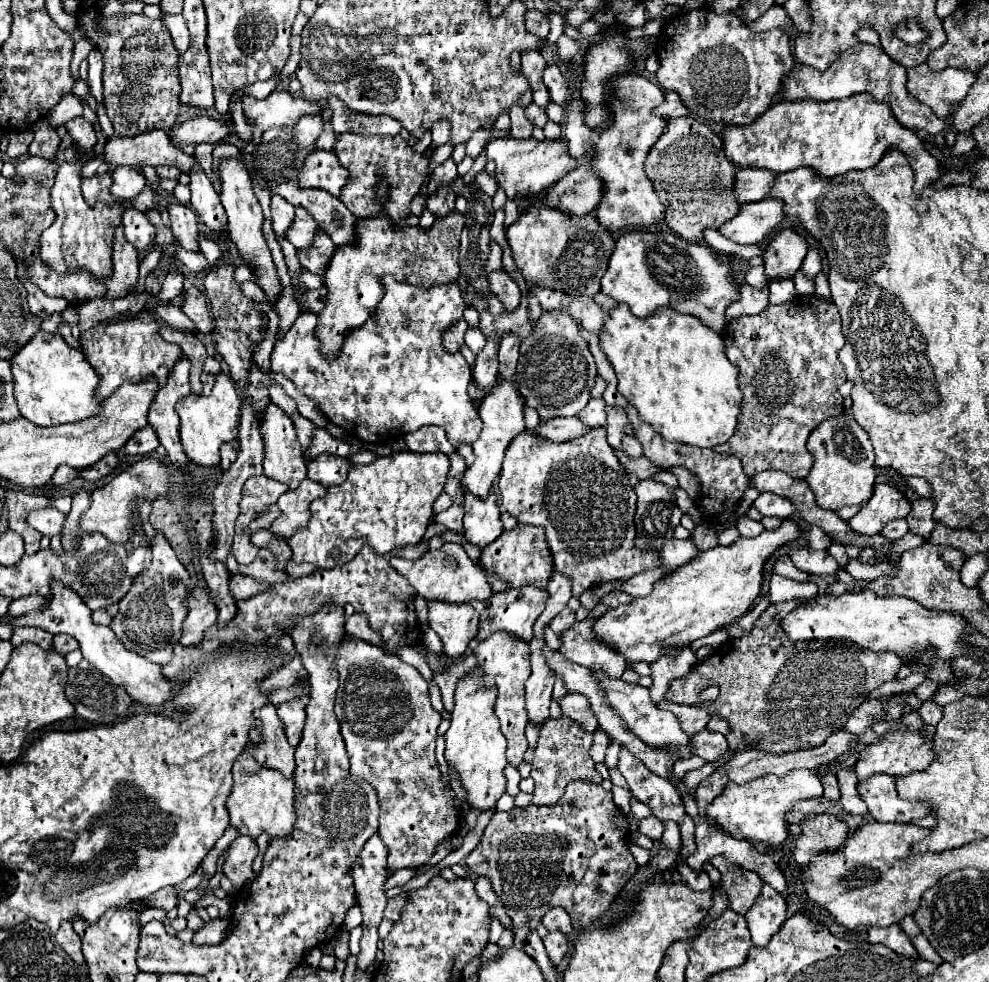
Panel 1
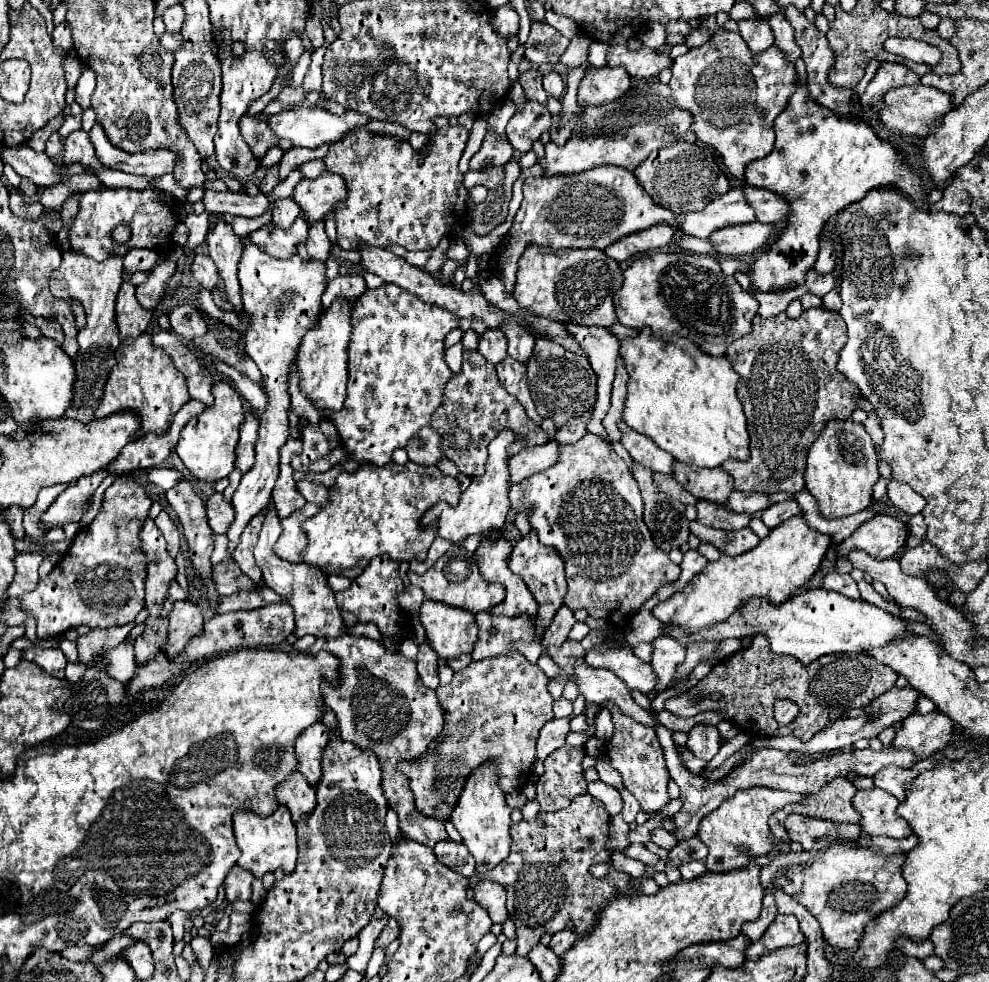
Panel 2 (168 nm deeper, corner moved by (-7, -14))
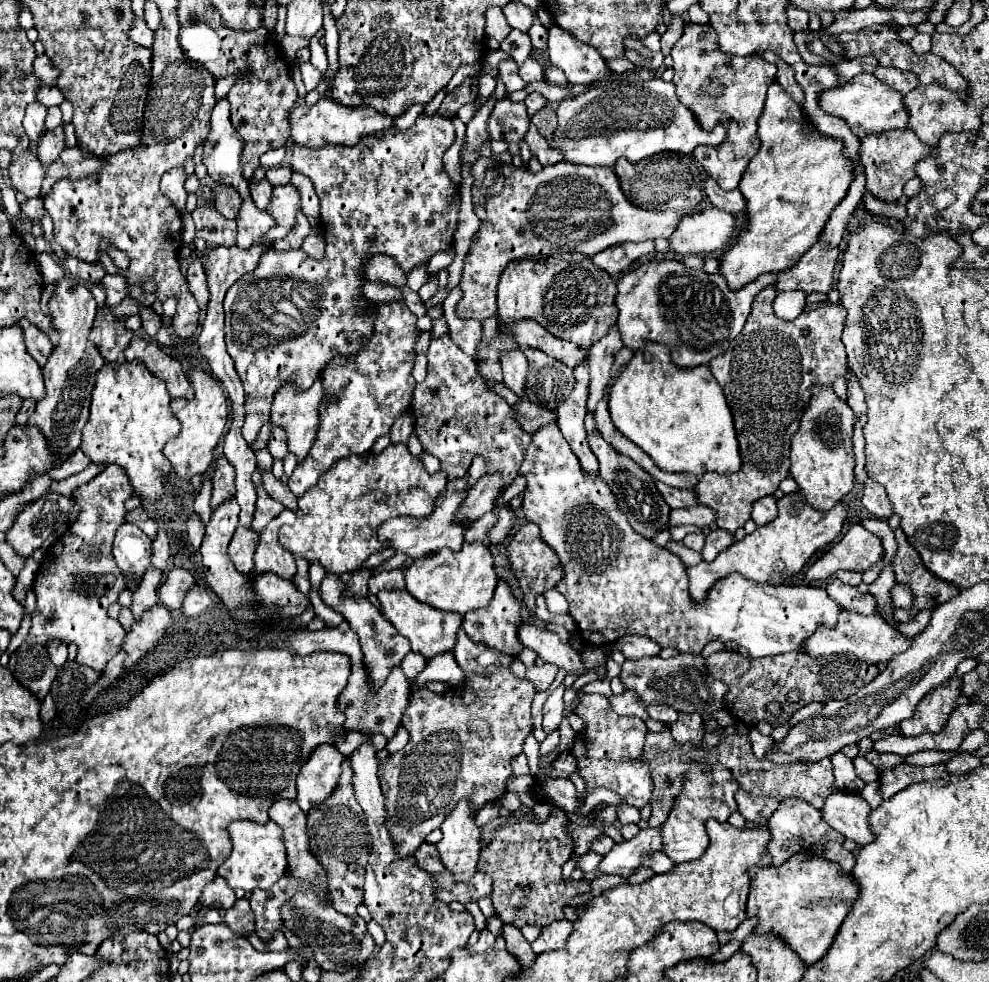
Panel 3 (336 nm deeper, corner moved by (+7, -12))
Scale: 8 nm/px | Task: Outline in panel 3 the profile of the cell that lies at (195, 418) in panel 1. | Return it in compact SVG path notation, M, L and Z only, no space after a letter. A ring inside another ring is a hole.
M192 369L188 379L190 379L196 395L192 401L186 401L186 399L172 401L172 411L178 417L178 421L182 423L182 431L178 433L178 437L168 441L168 445L164 447L164 455L172 463L176 475L186 481L190 481L194 475L204 473L210 467L210 463L214 459L214 447L218 445L220 437L224 435L226 421L228 421L226 397L224 397L222 387L218 385L218 381L200 369Z

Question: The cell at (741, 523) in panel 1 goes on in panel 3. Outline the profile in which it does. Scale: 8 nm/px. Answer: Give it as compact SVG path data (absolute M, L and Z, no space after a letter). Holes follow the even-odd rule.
M716 529L716 531L710 531L706 535L706 545L702 549L702 559L704 561L714 561L718 553L722 553L724 549L728 549L732 543L734 543L734 533L726 531L726 529Z

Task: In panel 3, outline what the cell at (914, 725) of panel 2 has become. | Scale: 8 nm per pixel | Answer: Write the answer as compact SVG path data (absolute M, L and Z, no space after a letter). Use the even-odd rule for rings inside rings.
M952 679L950 683L952 685L934 689L930 695L926 695L918 703L914 717L900 723L900 733L904 737L940 733L946 727L952 711L956 709L956 699L960 695L960 679Z

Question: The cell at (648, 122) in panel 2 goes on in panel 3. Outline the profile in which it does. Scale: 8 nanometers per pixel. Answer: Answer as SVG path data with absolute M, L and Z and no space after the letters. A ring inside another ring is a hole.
M622 73L612 77L608 83L598 87L588 87L584 93L578 93L570 99L560 101L558 109L558 129L552 137L552 145L556 151L564 153L564 161L572 165L606 165L614 167L620 157L630 163L638 163L650 155L660 151L676 151L676 153L692 153L696 145L718 145L724 141L726 131L722 127L714 127L710 133L704 133L692 115L676 97L674 85L662 79L642 81L634 73Z

